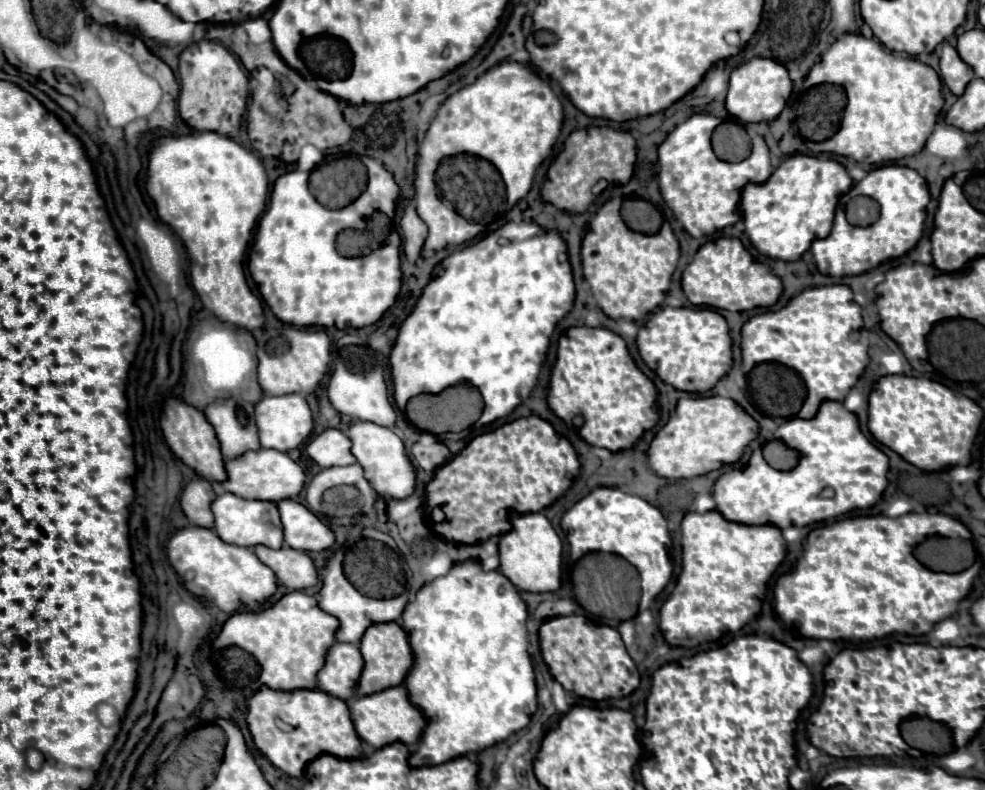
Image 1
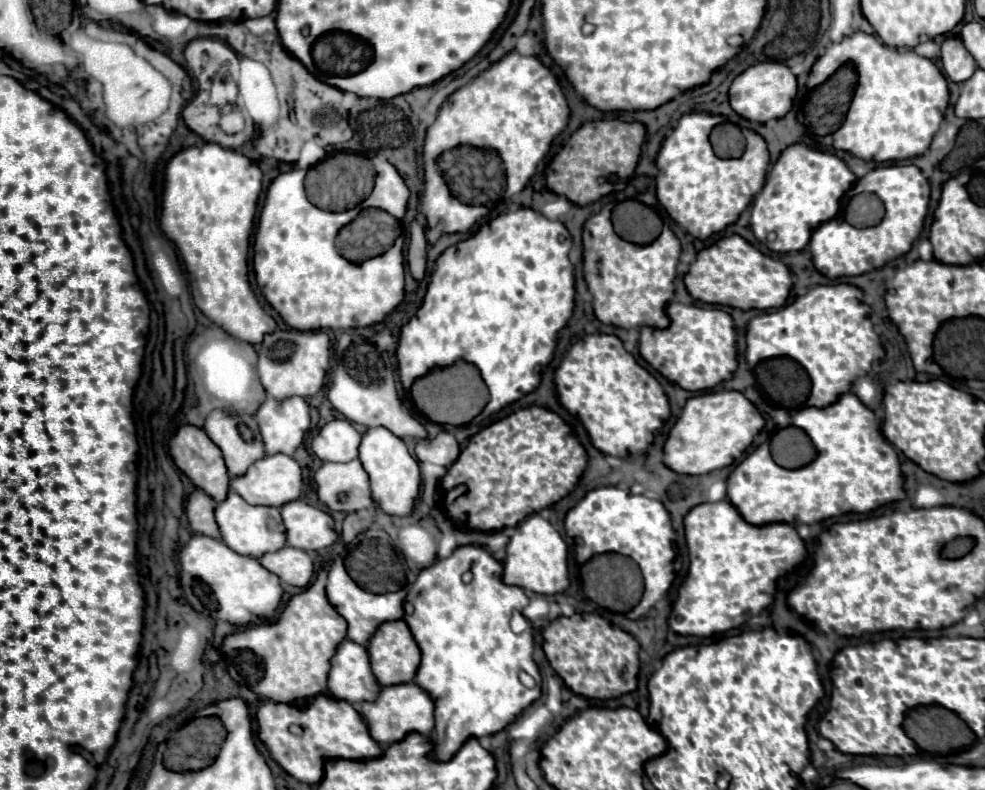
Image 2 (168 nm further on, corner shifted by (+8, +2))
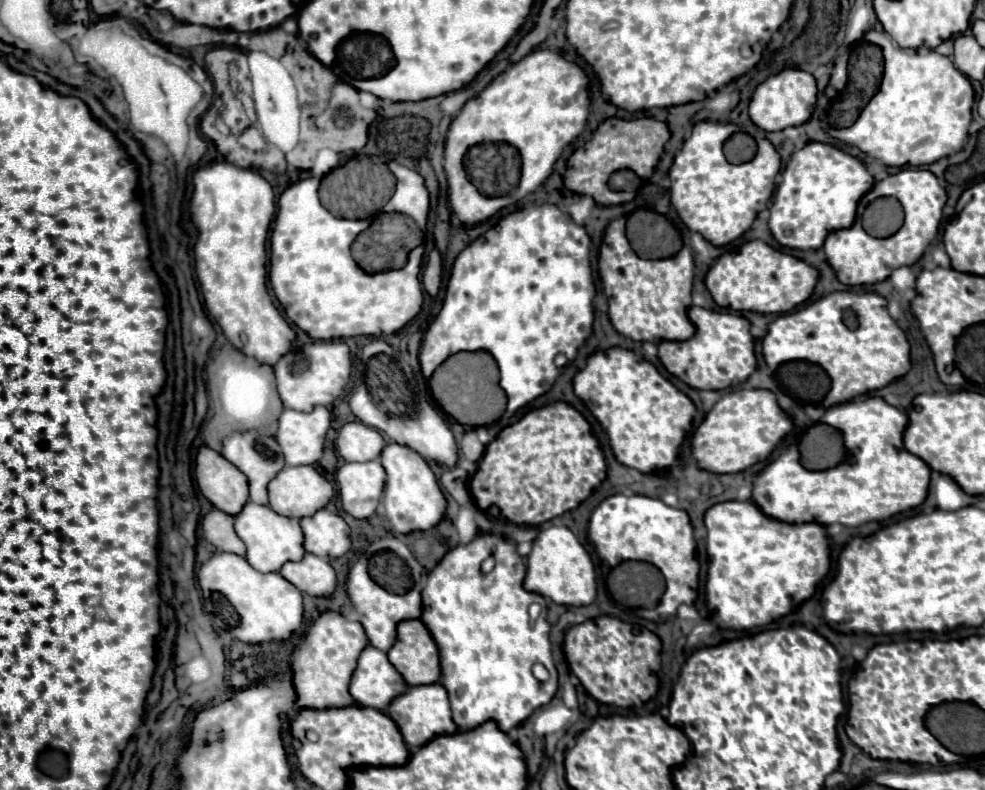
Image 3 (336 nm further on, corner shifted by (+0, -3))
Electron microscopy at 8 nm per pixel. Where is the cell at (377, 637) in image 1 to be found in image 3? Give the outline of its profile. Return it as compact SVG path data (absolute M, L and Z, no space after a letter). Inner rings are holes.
M420 620L398 624L396 642L388 650L388 660L408 686L434 684L440 678L438 648Z

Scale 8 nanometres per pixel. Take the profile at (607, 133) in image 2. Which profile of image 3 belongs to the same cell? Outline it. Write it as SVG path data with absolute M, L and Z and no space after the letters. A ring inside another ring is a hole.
M608 118L596 128L592 140L586 142L584 148L576 150L570 156L568 170L564 174L564 186L576 194L592 196L594 202L602 206L628 202L628 198L624 198L626 192L612 192L608 188L610 174L616 170L628 168L628 170L634 170L640 178L650 178L668 138L670 138L670 132L666 124L654 118L638 118L638 120Z

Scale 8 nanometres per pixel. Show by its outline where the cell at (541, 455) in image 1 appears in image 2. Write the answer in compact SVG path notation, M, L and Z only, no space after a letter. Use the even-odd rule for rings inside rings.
M536 405L520 409L474 435L458 461L448 469L442 487L464 485L468 489L452 503L448 517L454 523L466 523L480 531L516 527L524 517L566 497L576 487L586 463L586 449L560 415Z

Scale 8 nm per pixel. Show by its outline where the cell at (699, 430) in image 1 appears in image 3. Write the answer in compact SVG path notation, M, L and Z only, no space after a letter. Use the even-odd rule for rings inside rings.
M738 390L724 394L692 436L692 456L698 468L714 474L742 472L748 466L766 460L774 446L792 430L792 420L776 404L770 390Z

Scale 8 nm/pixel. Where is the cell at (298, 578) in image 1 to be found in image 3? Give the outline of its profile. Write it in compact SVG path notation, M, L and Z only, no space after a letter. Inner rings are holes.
M304 554L298 562L286 562L280 574L300 592L310 596L330 596L336 586L336 574L328 560L310 554Z

